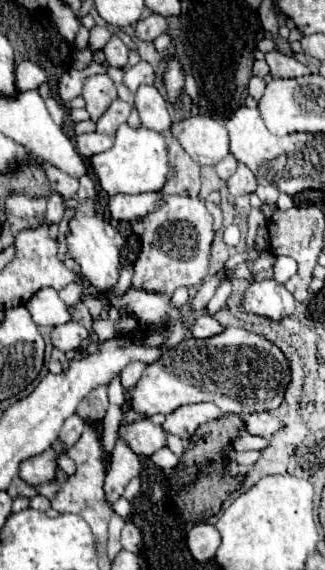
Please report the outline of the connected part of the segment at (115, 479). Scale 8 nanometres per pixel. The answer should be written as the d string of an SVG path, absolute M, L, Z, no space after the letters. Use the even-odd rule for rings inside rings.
M117 440L117 446L113 450L113 460L109 464L107 478L103 484L109 506L123 494L123 488L127 486L127 482L139 476L139 472L141 472L139 456L131 448L127 448L127 444Z

